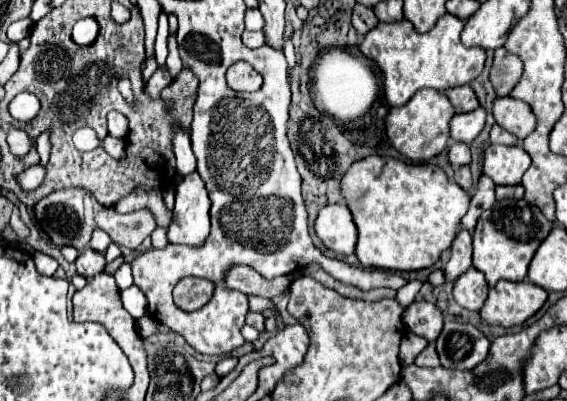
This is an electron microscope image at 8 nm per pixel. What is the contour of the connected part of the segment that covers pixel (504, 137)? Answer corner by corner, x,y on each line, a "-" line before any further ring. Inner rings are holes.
493,126
491,128
491,144
505,144
505,146
513,146
513,144
517,144
519,140
511,134
511,132
507,132
507,130
503,130
501,126

